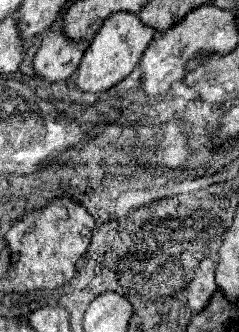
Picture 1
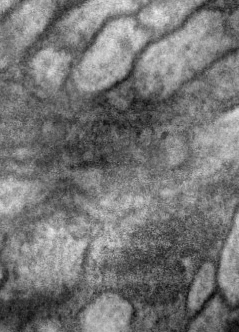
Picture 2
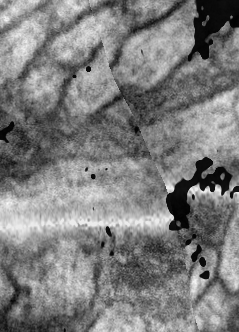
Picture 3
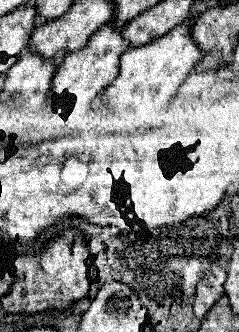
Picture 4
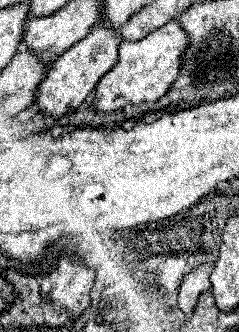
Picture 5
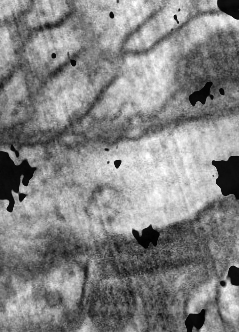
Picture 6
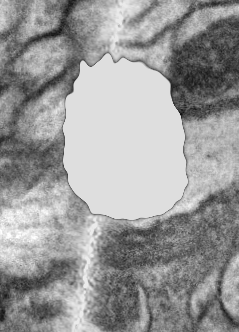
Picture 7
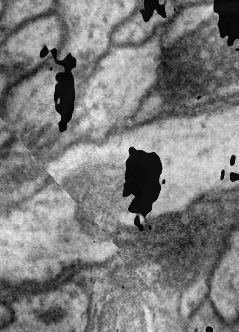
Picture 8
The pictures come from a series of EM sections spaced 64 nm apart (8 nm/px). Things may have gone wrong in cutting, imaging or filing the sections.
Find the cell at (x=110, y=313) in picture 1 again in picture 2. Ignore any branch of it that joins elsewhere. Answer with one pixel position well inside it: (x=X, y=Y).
(x=105, y=326)

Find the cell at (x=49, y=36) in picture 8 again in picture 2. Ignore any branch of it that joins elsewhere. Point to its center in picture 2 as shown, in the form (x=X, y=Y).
(x=79, y=23)

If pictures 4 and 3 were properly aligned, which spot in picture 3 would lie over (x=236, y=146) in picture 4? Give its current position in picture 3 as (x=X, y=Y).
(x=216, y=134)

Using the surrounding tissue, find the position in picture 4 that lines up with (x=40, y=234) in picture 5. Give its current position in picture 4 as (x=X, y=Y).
(x=41, y=225)

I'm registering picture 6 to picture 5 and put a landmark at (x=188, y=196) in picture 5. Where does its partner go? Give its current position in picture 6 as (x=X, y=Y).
(x=194, y=205)

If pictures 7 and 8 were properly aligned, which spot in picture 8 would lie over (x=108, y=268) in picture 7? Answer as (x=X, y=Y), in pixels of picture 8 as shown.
(x=116, y=289)

